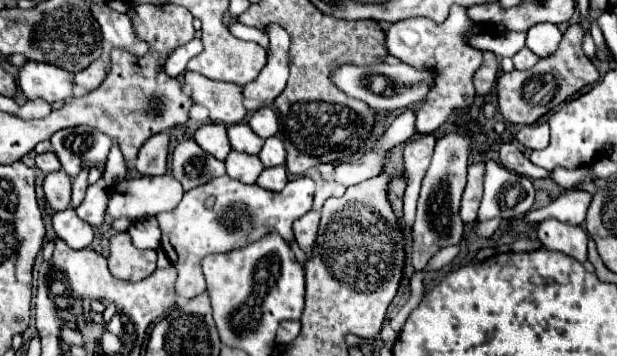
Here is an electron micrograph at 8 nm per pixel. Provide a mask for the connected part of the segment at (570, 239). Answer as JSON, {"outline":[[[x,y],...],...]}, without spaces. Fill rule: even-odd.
{"outline":[[[544,219],[536,225],[536,237],[550,251],[562,251],[576,261],[586,261],[588,235],[582,227],[574,227],[556,219]]]}

